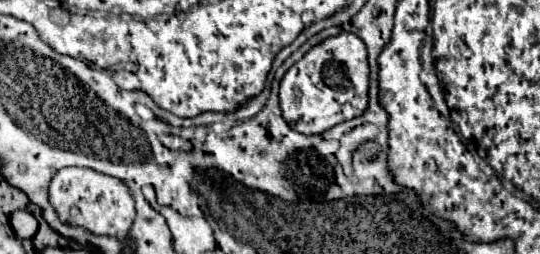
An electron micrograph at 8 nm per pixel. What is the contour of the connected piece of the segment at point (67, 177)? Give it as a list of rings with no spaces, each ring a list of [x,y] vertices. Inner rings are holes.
[[[61,168],[51,180],[49,200],[63,222],[83,226],[93,234],[125,238],[135,220],[135,200],[127,184],[91,168]]]

